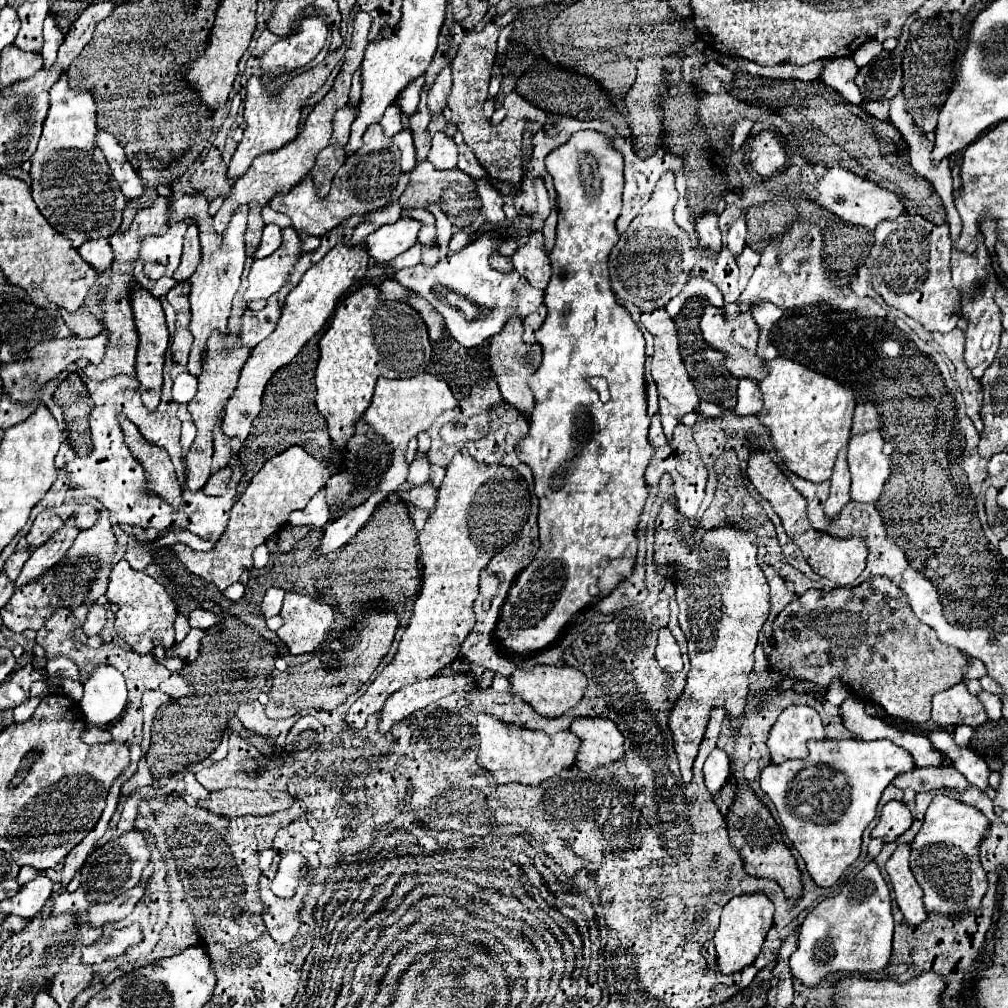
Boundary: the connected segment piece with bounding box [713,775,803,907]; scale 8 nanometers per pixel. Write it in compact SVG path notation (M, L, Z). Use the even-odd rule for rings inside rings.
M729 775L727 783L721 787L719 793L715 793L713 801L717 803L721 815L725 817L725 825L729 831L729 839L731 845L739 849L743 861L745 861L745 871L753 877L765 877L765 879L773 879L777 881L787 897L789 907L795 907L797 901L803 895L803 881L801 881L801 873L797 869L795 857L791 855L791 851L783 845L781 839L781 831L777 829L777 823L773 819L773 815L769 813L769 809L765 807L765 803L761 803L755 793L747 787L747 785L737 785L735 787L735 779L733 775ZM735 799L735 801L733 801ZM733 803L733 805L731 805ZM731 805L731 811L729 811Z

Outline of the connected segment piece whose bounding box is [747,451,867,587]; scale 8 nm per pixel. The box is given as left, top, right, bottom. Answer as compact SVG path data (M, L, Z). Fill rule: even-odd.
M757 451L757 453L751 455L749 467L747 467L747 477L749 477L751 485L755 487L755 491L765 501L771 503L771 507L775 509L775 513L779 515L779 519L781 519L781 523L785 527L785 533L803 551L807 563L813 567L813 571L817 575L821 575L821 577L825 577L829 581L835 581L841 587L847 587L847 585L851 585L863 573L865 559L867 559L867 547L865 547L865 543L859 537L837 539L837 537L831 537L831 535L815 531L811 527L811 523L807 521L807 513L805 513L807 501L805 501L805 497L789 483L789 479L785 477L785 474L773 460L769 459L767 453Z

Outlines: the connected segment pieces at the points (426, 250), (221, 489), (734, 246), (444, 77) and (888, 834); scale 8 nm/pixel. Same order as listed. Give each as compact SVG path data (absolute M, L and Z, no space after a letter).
M435 243L435 245L423 245L421 263L427 265L427 267L433 267L433 265L439 263L439 243Z
M225 467L225 469L221 469L219 473L215 473L215 475L209 477L207 485L203 487L203 493L205 493L205 495L225 495L225 493L227 493L227 483L229 483L229 479L231 479L231 469Z
M737 219L729 233L727 233L727 249L731 251L731 255L735 257L735 261L739 259L739 255L743 253L743 247L745 247L745 235L747 235L747 227L745 227L745 221L743 219Z
M445 67L445 69L439 73L435 85L429 89L427 107L429 107L431 119L435 119L435 117L439 117L439 115L443 113L443 107L447 105L447 97L449 97L449 93L451 93L451 85L453 85L453 83L451 83L451 69Z
M889 801L881 809L881 817L877 827L871 831L871 837L879 837L885 843L895 841L899 835L903 835L913 823L911 811L903 801Z

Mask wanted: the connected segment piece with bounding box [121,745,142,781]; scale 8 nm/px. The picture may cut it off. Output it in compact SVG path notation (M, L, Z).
M129 745L129 751L131 751L131 765L129 765L129 769L121 775L121 779L123 779L123 781L127 781L127 779L137 771L138 762L142 753L142 749L139 745Z

